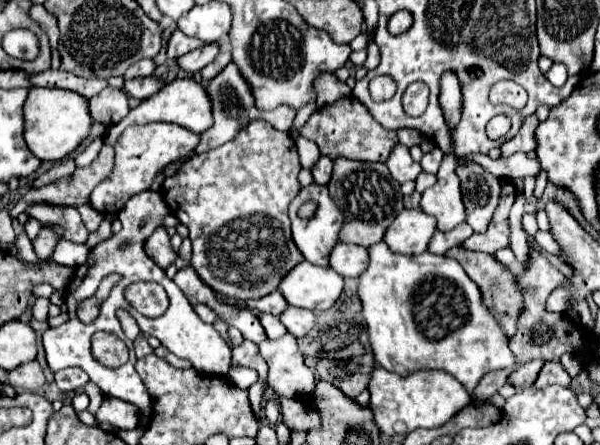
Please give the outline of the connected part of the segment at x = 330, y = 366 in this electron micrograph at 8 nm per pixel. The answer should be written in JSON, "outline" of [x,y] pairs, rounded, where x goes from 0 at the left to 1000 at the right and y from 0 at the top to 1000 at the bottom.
{"outline":[[[618,793],[595,798],[585,807],[528,807],[525,816],[532,852],[555,861],[588,897],[612,870],[622,829],[625,802]]]}

